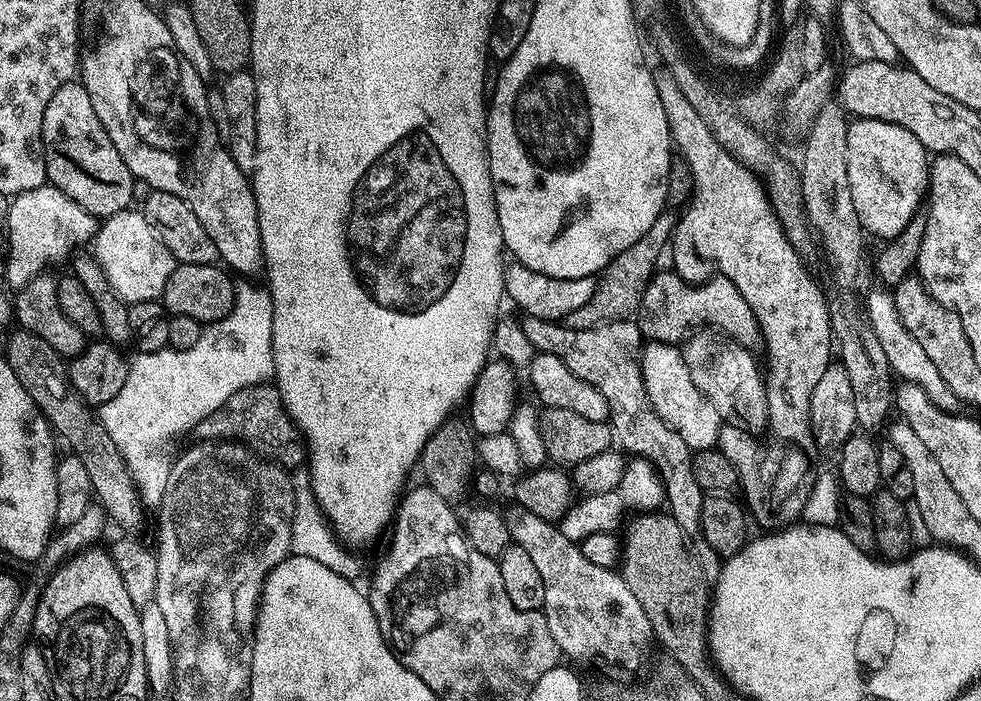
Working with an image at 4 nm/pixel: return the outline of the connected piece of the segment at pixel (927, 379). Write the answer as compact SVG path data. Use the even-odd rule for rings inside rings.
M879 287L870 289L868 297L865 295L862 303L870 326L878 338L879 344L882 345L882 351L886 354L886 362L890 362L893 373L901 381L922 386L938 407L948 408L952 404L955 405L957 403L956 395L950 390L950 386L946 386L946 382L942 382L942 374L938 374L938 369L934 367L934 362L930 362L926 350L922 350L922 346L912 337L910 330L906 330L902 318L898 318L898 306L894 304L893 293L887 287Z

